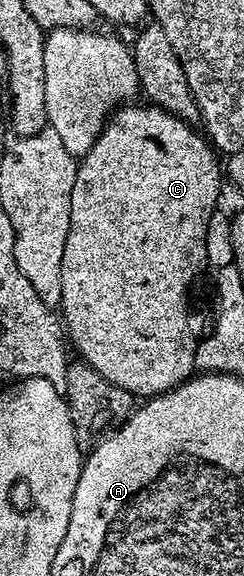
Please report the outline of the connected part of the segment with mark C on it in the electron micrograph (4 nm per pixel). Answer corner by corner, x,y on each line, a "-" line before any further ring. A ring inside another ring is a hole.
127,105
119,110
116,110
111,118
108,120
106,126
103,127
102,133
95,139
94,145
90,147
86,155
82,156
82,159
78,162
75,170
75,177
73,183
73,189
70,191
70,219
69,229
66,231
65,247
62,249
63,256
61,257
61,269
59,270
59,302
57,304
58,310
63,310
63,319
61,315
61,327
65,332
66,338
80,351
83,355
88,355
90,366
95,369
107,382
115,387
119,387
121,390
129,392
134,397
158,397
166,394
167,391
173,390
178,387
180,383
186,383
188,379
192,378
193,368
195,367
195,356
192,348
187,348
187,327
189,327
189,321
184,316
183,308
183,287
187,284
187,280
194,277
194,273
197,268
203,267
205,263
204,248
205,248
205,236
207,221
211,210
214,210
214,205
219,195
219,175
221,179
221,167
219,167
215,161
216,154
214,150
206,143
206,140
200,135
200,137
188,127
190,127
183,119
168,113
167,111
158,108
154,105
144,105
145,107
131,107
135,105

